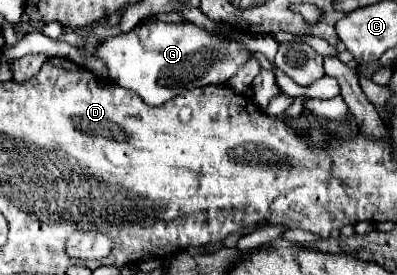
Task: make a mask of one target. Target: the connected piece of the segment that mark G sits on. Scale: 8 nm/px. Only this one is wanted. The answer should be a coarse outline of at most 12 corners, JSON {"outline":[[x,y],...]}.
{"outline":[[157,18],[95,46],[107,78],[151,106],[225,84],[235,42]]}

